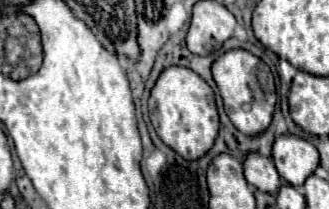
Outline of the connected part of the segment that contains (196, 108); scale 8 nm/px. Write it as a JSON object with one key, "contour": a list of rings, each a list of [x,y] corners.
{"contour":[[[169,66],[159,76],[149,96],[149,116],[159,138],[185,160],[203,158],[219,132],[219,112],[211,86],[193,70],[181,66]]]}

